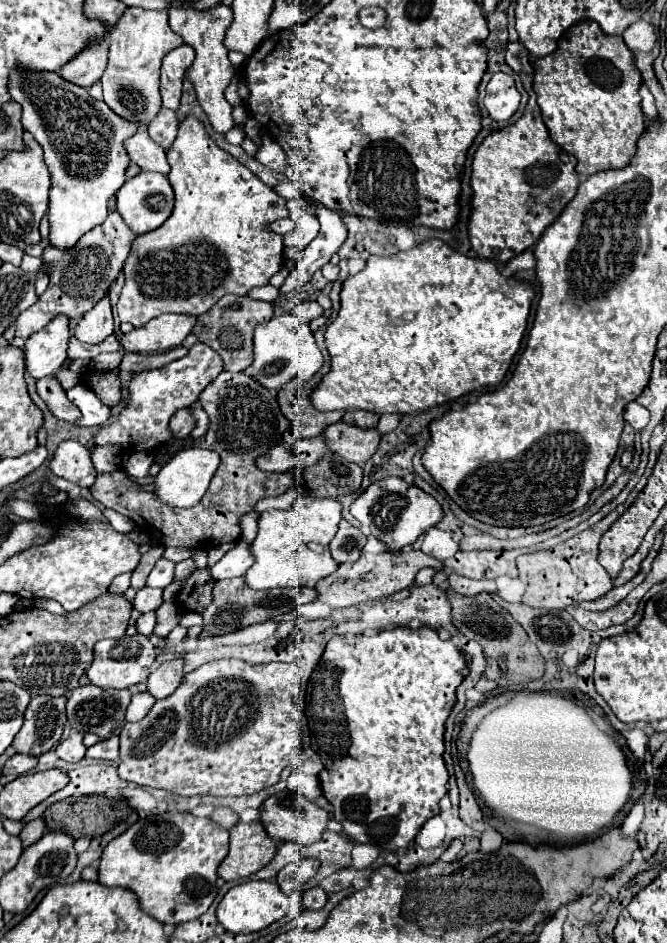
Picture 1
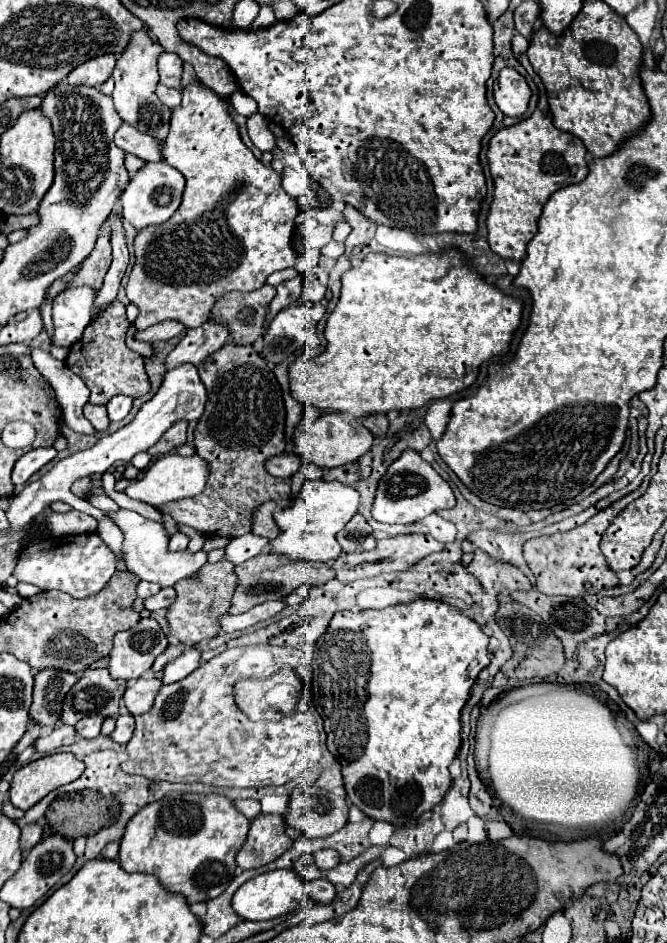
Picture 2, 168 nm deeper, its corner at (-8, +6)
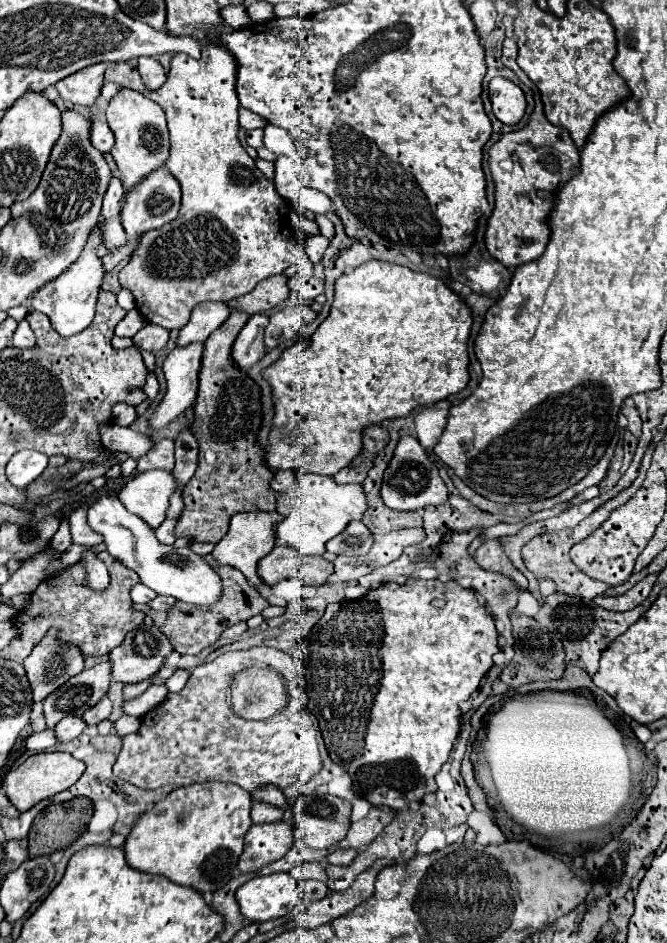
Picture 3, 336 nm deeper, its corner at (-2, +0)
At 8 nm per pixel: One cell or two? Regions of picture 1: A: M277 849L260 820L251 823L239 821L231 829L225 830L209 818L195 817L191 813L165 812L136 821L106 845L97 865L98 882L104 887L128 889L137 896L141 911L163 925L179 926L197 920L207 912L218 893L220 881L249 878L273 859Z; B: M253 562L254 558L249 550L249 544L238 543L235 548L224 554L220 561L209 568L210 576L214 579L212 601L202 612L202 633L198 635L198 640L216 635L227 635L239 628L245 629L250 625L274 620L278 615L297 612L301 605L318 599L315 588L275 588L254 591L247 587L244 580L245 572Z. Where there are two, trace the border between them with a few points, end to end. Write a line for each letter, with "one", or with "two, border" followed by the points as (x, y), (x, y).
A: two, border (228, 830), (227, 852), (216, 869), (219, 881)
B: two, border (243, 577), (234, 576), (232, 578), (214, 580)

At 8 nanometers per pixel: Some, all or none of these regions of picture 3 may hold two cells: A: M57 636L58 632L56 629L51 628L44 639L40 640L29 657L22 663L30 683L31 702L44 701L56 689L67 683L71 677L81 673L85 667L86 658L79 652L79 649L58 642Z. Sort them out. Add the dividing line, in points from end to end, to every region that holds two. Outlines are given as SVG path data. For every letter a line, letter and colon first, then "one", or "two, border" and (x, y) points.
A: one

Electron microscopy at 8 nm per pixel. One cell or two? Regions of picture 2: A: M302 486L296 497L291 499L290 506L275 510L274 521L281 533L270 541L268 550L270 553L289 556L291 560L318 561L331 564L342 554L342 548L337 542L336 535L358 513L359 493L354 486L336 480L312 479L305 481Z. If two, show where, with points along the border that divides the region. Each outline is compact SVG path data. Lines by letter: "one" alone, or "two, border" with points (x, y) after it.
A: one

